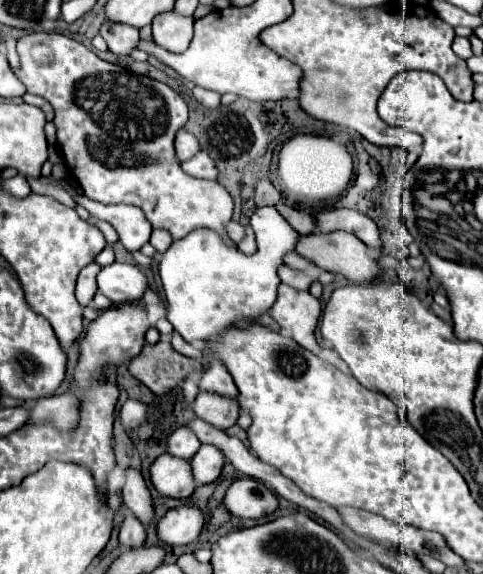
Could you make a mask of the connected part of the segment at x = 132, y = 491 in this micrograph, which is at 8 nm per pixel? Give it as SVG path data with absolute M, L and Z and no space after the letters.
M127 470L125 472L125 486L123 486L123 500L127 508L143 522L149 524L155 518L155 508L153 508L153 498L151 492L137 470Z

